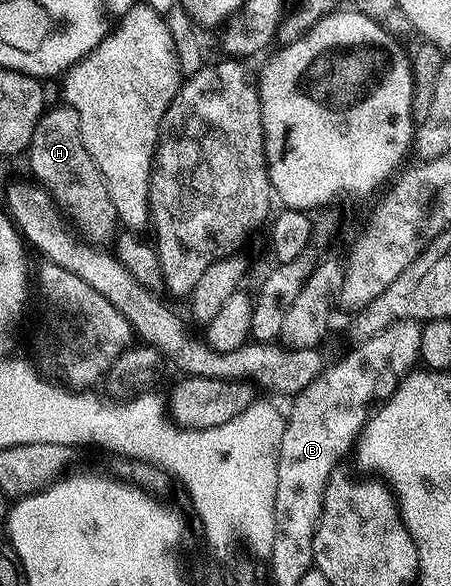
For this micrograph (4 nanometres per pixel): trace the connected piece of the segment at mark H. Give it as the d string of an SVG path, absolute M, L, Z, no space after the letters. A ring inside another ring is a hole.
M58 103L43 112L36 131L32 131L29 157L33 180L49 189L63 212L89 240L106 243L115 236L120 225L118 212L112 195L108 195L108 183L100 175L100 167L96 167L92 155L88 155L88 147L84 147L80 115L72 106Z

